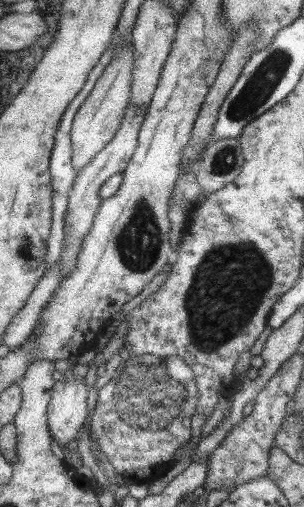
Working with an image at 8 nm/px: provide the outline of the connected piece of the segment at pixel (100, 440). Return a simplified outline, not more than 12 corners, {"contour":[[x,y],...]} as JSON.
{"contour":[[182,358],[120,361],[89,437],[119,479],[164,475],[199,398]]}

